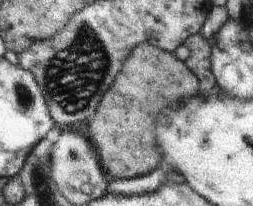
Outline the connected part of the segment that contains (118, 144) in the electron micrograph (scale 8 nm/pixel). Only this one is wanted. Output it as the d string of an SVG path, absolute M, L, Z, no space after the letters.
M138 43L118 71L114 85L104 93L94 119L88 123L88 139L109 179L145 176L161 165L162 153L154 137L158 113L170 100L194 97L199 92L196 75L174 53L162 51L150 43Z

